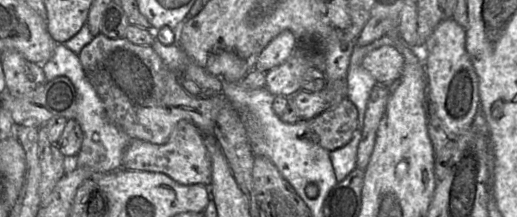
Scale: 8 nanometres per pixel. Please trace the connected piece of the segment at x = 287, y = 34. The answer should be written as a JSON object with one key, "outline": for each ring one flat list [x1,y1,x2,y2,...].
{"outline":[[290,30,282,31,257,55,253,69,268,72,286,61,297,45,298,40]]}

